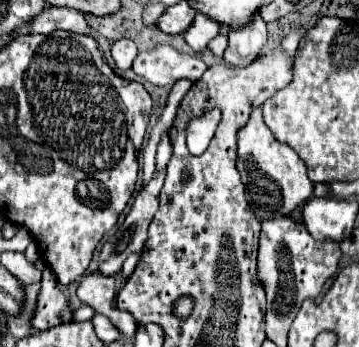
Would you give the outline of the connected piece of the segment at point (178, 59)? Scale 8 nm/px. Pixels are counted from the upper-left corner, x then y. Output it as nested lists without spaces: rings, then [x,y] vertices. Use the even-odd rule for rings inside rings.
[[[157,46],[151,52],[139,52],[133,62],[133,72],[157,86],[179,78],[195,82],[205,70],[207,66],[203,60],[189,54],[179,54],[171,46]]]

